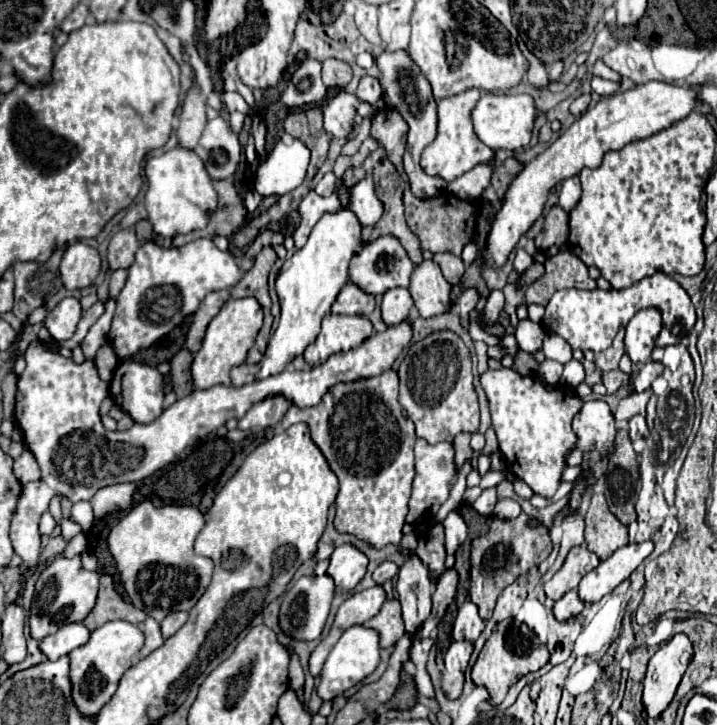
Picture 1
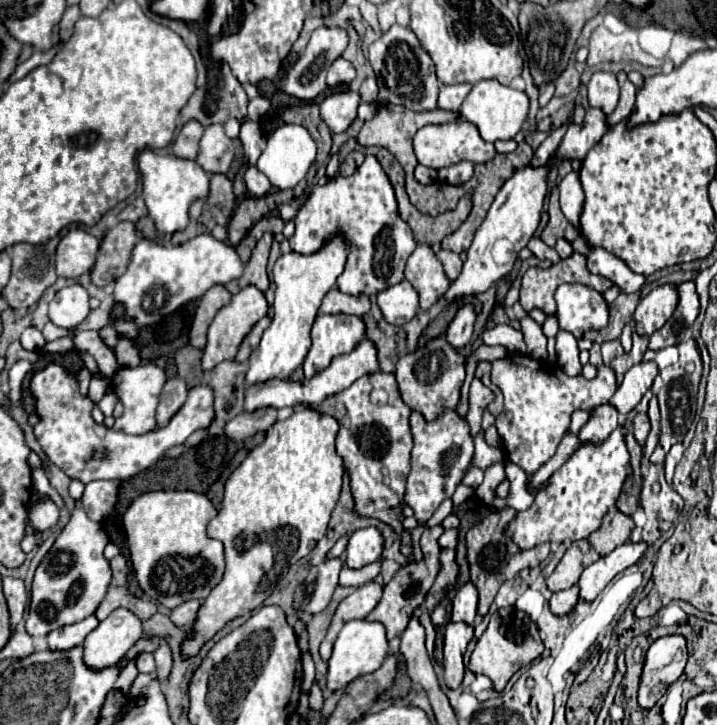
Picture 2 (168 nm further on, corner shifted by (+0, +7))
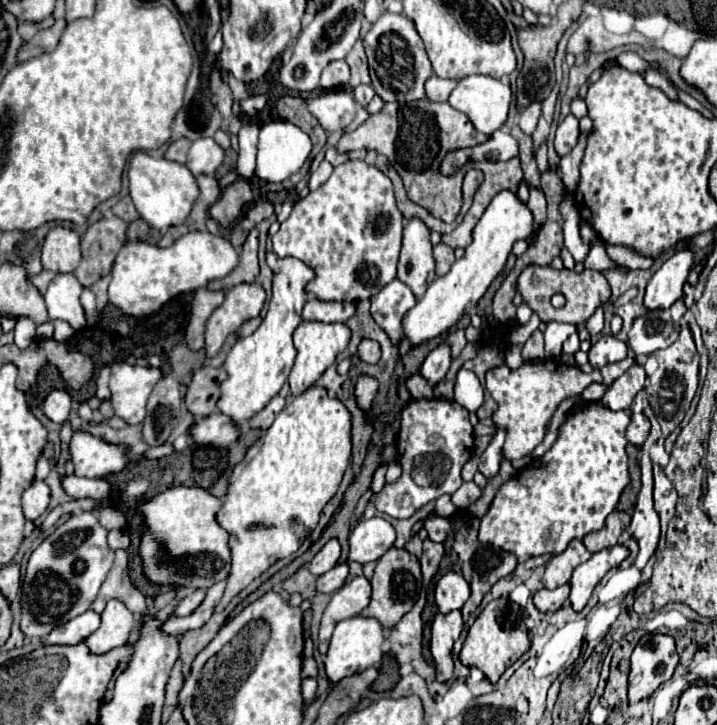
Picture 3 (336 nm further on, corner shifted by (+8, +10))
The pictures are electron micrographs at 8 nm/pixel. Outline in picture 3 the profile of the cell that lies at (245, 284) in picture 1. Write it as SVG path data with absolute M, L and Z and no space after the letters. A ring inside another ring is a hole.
M250 230L242 252L240 252L240 264L234 268L232 274L228 274L226 278L220 280L222 290L230 290L236 284L242 282L254 282L254 278L258 276L258 230Z

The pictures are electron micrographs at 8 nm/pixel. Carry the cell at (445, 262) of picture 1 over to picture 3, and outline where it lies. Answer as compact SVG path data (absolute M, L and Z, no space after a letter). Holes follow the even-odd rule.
M440 242L438 246L434 246L434 260L436 260L436 276L444 276L448 272L448 268L456 260L454 258L454 250Z

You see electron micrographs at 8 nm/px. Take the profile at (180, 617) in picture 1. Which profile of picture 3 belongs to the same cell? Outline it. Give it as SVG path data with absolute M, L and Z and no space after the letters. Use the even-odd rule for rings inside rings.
M194 590L190 596L186 596L182 602L180 602L180 606L178 606L178 610L176 610L176 616L188 616L188 614L192 614L200 604L202 604L202 600L204 600L204 596L206 596L206 590Z

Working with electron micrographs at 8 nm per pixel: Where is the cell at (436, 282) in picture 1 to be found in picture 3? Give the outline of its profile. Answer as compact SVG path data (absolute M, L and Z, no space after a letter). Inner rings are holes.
M410 218L402 232L402 252L398 262L398 278L420 298L428 284L436 280L430 230L420 218Z

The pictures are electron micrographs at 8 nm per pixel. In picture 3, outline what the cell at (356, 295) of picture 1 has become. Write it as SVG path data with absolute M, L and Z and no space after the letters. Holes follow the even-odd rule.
M308 298L302 308L302 320L314 322L346 322L356 312L352 302L322 302L318 298Z

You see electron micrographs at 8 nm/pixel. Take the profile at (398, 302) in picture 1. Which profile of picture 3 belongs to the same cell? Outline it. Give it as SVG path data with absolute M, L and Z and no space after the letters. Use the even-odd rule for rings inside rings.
M398 278L386 284L372 298L372 318L388 334L396 348L402 342L402 316L412 308L412 304L416 304L416 296Z

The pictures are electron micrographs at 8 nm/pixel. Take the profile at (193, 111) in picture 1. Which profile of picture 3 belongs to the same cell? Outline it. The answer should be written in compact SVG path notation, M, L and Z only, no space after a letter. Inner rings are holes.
M180 138L176 142L172 142L164 154L166 160L174 160L174 162L180 162L184 164L186 162L186 154L188 154L188 148L190 148L190 140L186 138Z

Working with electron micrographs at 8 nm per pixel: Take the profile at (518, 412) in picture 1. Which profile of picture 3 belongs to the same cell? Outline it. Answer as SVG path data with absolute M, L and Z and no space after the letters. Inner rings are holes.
M542 360L522 364L518 370L510 370L508 366L492 368L486 374L486 388L492 398L498 402L498 410L494 412L492 420L498 428L506 428L506 442L504 442L504 458L518 460L528 456L544 438L544 430L558 408L558 404L568 396L578 396L582 390L592 384L602 382L602 378L594 374L584 374L576 366L568 366L560 360Z

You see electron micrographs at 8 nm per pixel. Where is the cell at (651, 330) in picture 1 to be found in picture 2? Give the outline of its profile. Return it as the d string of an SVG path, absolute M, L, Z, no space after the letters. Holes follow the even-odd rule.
M662 285L652 289L646 297L640 299L636 307L636 313L634 313L636 333L644 337L658 331L670 319L676 307L676 301L678 301L678 295L674 285Z

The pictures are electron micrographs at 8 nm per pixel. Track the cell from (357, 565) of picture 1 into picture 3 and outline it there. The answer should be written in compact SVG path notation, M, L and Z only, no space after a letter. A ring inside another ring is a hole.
M384 518L360 520L350 534L350 560L360 564L378 560L394 546L396 530Z

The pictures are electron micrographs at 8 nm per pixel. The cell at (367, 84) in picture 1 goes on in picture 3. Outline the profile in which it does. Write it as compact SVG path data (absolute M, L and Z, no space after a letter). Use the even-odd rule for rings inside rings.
M360 84L358 88L353 90L354 98L358 104L362 104L364 108L368 106L368 102L374 97L374 89L371 85Z

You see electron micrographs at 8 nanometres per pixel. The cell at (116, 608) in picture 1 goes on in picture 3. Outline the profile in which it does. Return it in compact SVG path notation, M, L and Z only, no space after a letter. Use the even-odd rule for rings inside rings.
M116 550L116 560L114 566L110 570L110 574L106 576L98 598L92 604L94 612L102 612L108 600L120 600L126 604L126 608L134 614L142 614L146 610L146 598L144 594L130 582L128 576L128 554L126 550Z

